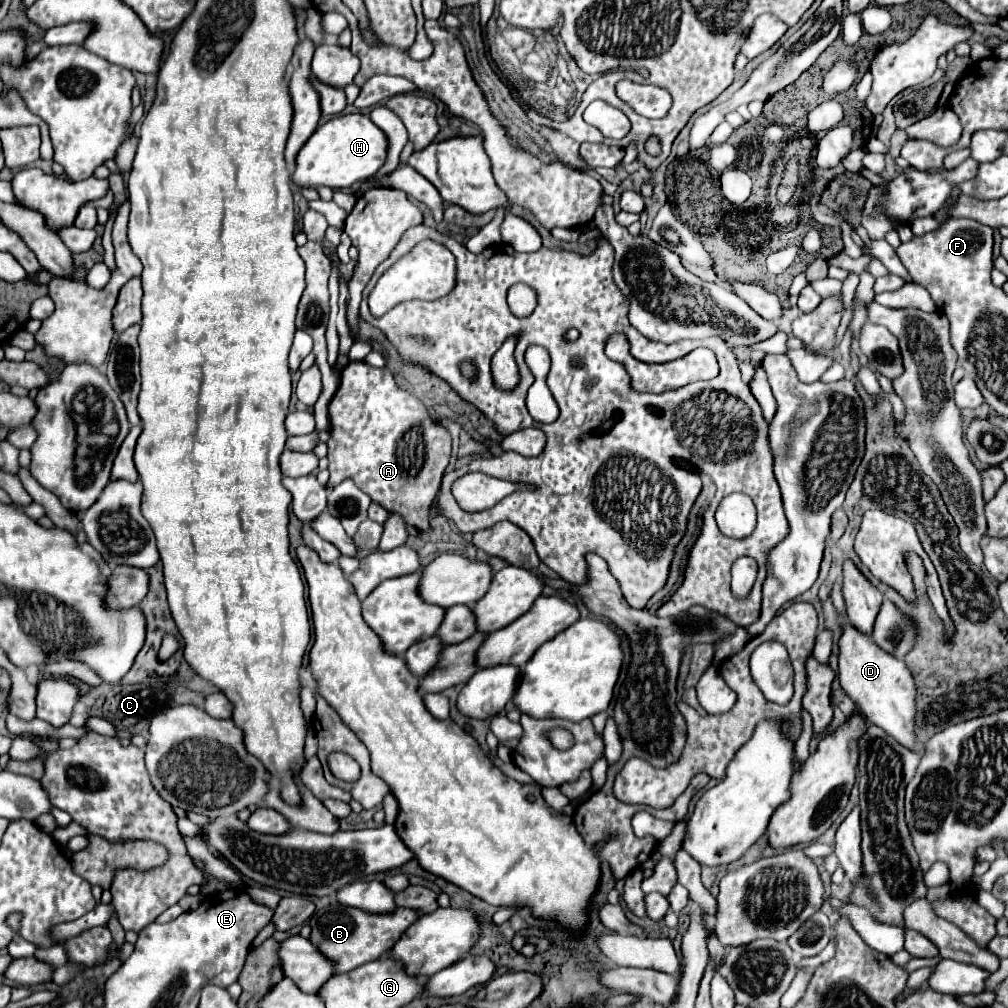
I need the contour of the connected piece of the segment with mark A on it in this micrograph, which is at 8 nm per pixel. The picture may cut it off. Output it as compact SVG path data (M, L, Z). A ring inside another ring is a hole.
M353 362L343 368L341 386L329 410L329 488L341 484L343 478L353 478L373 502L387 508L387 512L405 516L405 522L425 532L429 526L429 508L451 458L449 430L431 418L417 396L397 386L389 368L375 368L363 362ZM421 444L425 448L423 460Z

